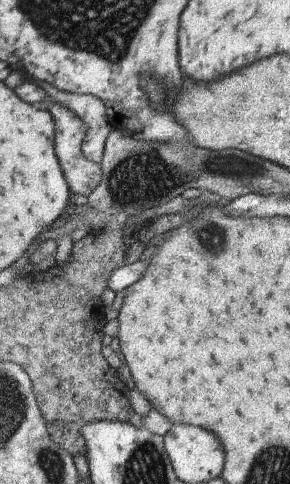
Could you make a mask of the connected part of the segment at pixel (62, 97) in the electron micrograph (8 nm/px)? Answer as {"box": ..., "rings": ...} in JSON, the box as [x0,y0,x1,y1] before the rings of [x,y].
{"box":[24,76,110,164],"rings":[[[28,76],[24,77],[25,80],[37,82],[54,103],[70,110],[73,115],[87,124],[84,139],[80,144],[80,151],[85,158],[99,164],[102,159],[104,140],[109,134],[110,128],[106,122],[107,116],[104,111],[104,104],[97,97],[91,95],[75,96],[72,93],[60,91],[47,84],[47,82],[31,80]]]}

